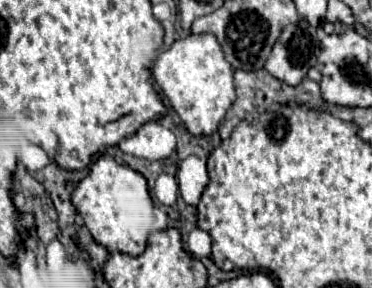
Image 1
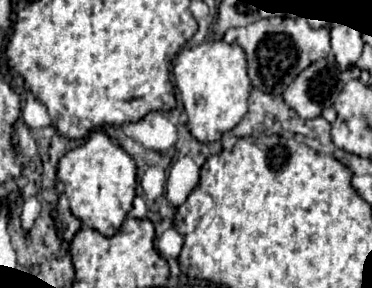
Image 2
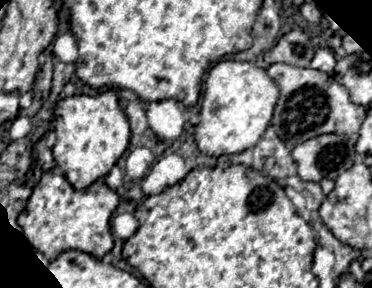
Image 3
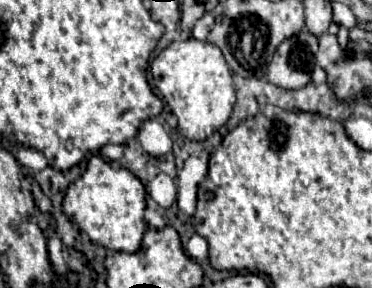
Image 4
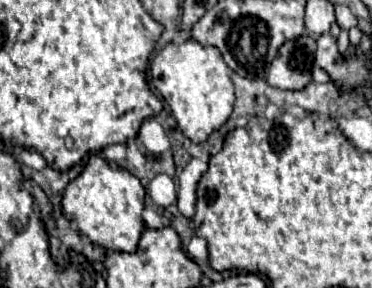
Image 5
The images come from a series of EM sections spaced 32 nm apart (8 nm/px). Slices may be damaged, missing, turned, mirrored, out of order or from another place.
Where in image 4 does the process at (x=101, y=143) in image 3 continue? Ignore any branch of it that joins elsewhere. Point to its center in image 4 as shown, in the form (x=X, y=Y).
(x=109, y=203)

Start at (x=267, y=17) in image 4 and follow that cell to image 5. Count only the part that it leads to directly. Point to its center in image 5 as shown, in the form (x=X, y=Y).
(x=248, y=29)

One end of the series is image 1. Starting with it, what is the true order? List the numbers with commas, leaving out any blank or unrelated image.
1, 2, 3, 4, 5

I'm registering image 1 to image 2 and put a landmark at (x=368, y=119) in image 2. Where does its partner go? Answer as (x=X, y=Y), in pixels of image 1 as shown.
(x=354, y=69)

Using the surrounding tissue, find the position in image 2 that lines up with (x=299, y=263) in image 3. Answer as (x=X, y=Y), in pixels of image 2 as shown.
(x=342, y=197)

